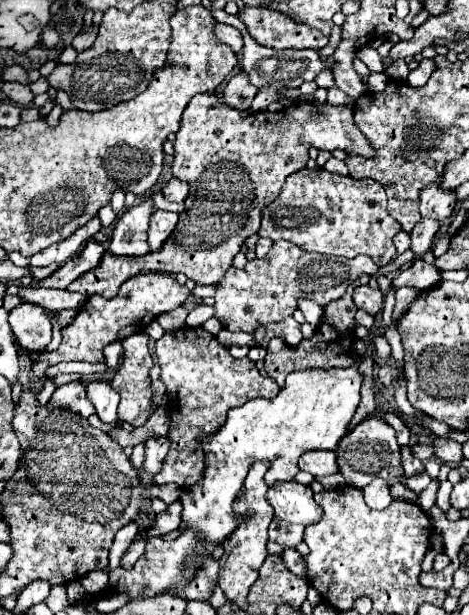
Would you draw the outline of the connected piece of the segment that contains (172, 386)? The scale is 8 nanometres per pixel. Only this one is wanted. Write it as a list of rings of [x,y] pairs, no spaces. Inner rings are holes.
[[[181,327],[177,331],[165,331],[165,335],[157,341],[157,363],[161,367],[161,381],[167,387],[169,397],[169,413],[171,413],[171,449],[163,461],[163,469],[153,477],[153,483],[175,483],[179,487],[191,487],[199,477],[203,475],[203,449],[201,439],[211,433],[211,429],[217,429],[223,423],[223,417],[227,417],[227,409],[235,405],[243,405],[251,397],[275,397],[279,393],[279,385],[271,377],[261,377],[255,363],[249,357],[235,359],[229,355],[229,351],[217,343],[215,335],[199,327]]]

